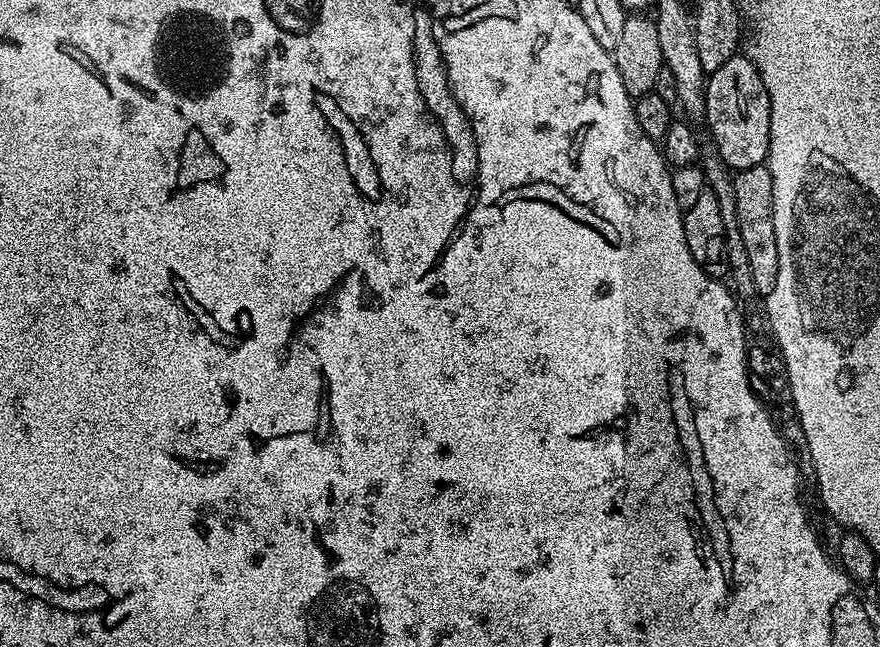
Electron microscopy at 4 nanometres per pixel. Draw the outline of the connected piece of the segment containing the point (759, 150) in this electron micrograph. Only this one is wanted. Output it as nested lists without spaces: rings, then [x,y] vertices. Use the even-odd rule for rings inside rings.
[[[744,54],[732,56],[726,66],[718,66],[706,81],[704,115],[712,127],[710,139],[717,144],[721,161],[732,170],[765,163],[770,146],[770,98],[752,61]]]

